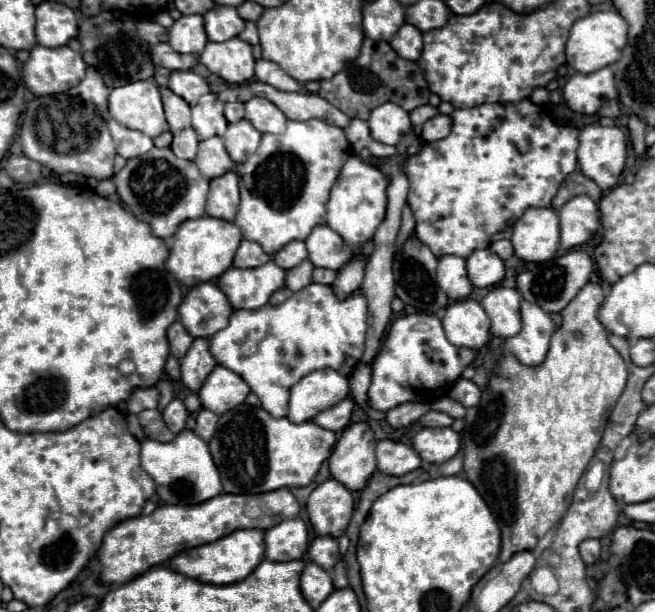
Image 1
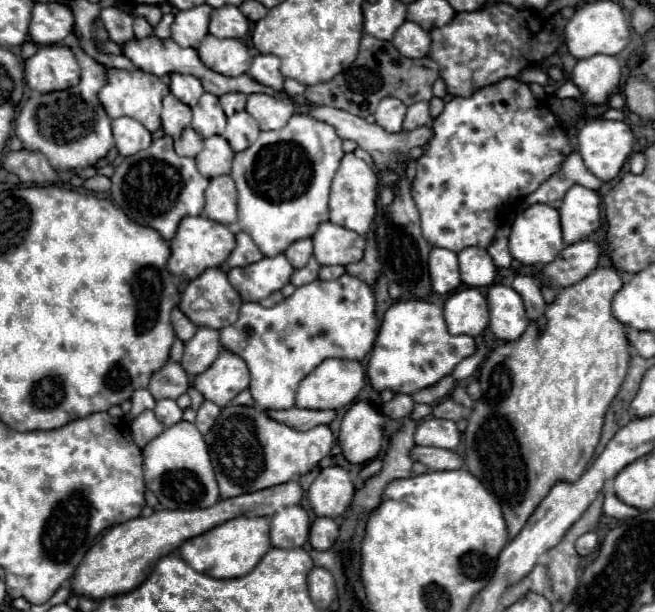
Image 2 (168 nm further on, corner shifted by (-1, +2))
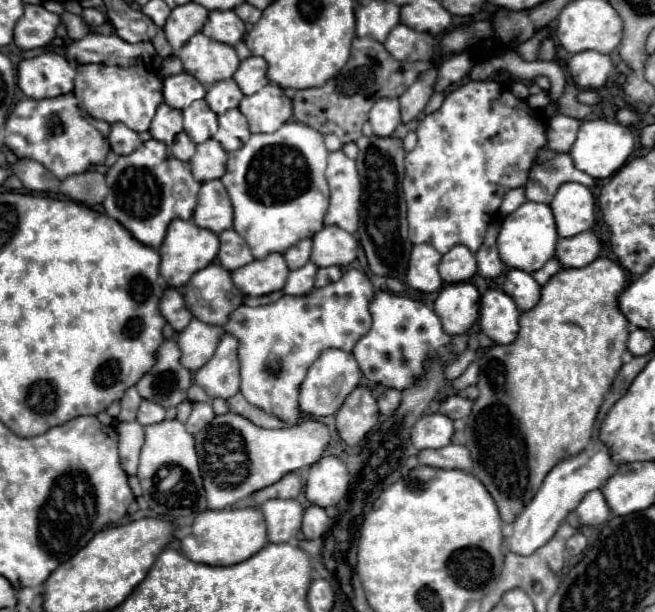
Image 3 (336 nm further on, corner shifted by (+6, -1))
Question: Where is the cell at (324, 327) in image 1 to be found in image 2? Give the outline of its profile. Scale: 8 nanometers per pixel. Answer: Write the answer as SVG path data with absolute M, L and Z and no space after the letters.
M341 275L335 281L313 281L309 285L297 287L295 293L275 307L263 307L259 303L243 303L239 319L235 325L229 325L219 331L221 345L229 347L235 355L245 359L251 371L249 391L255 399L255 405L261 411L289 409L295 405L297 385L307 377L321 361L325 359L353 359L363 361L363 357L373 349L373 339L377 337L377 317L375 317L375 295L373 289L351 275Z

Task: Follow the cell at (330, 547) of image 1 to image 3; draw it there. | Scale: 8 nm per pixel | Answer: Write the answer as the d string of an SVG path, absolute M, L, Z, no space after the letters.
M310 506L306 512L304 512L304 520L302 520L302 532L308 540L314 540L314 538L320 538L326 528L330 524L330 518L328 514L324 512L324 508L320 506Z

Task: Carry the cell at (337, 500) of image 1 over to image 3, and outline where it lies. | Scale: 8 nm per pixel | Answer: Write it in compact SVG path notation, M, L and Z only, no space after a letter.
M322 456L312 464L306 480L306 498L316 506L334 506L346 496L350 474L338 456Z

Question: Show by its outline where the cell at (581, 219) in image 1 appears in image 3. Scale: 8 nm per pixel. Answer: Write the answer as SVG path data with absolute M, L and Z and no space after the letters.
M562 184L554 194L550 208L556 218L558 234L564 238L590 230L596 222L594 196L582 184Z

